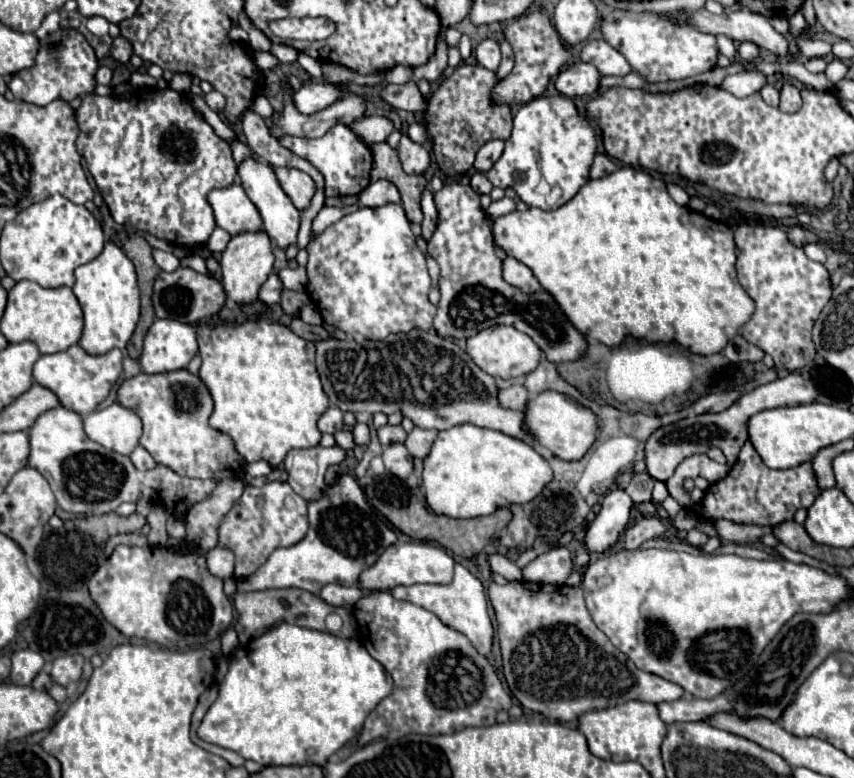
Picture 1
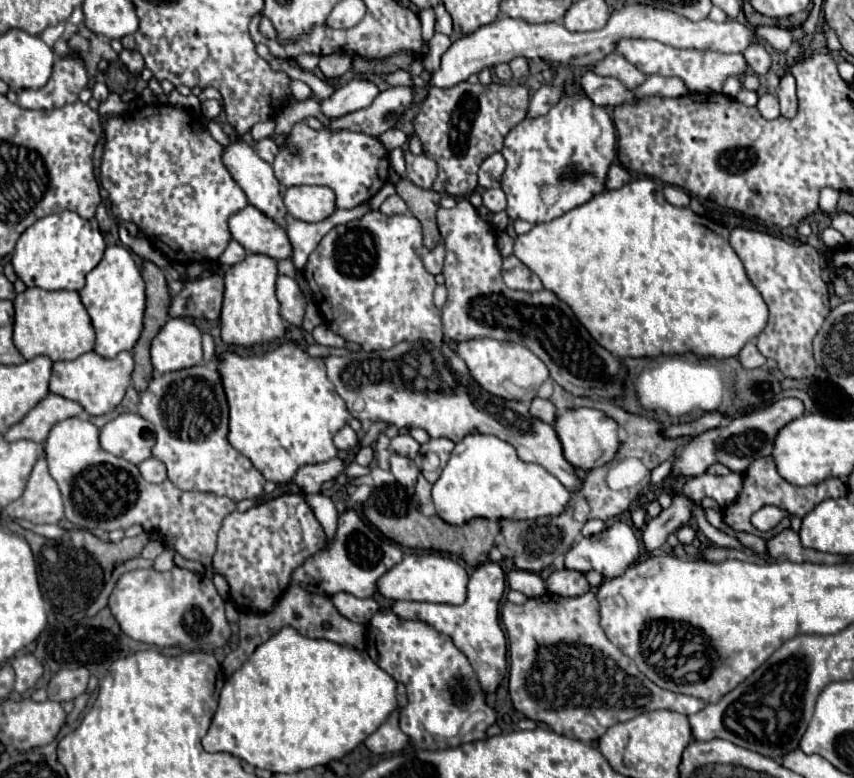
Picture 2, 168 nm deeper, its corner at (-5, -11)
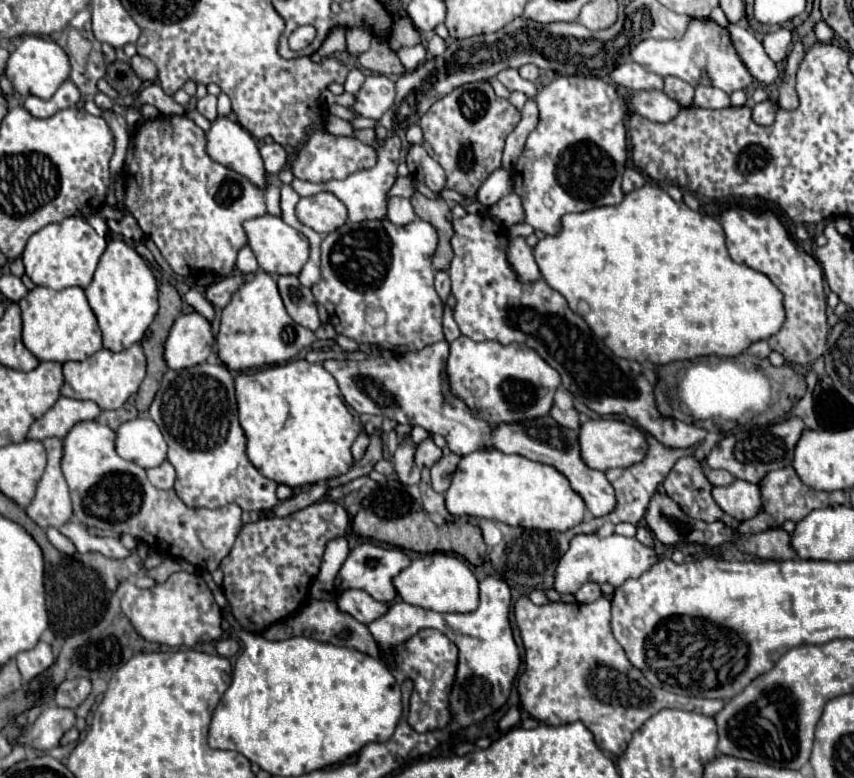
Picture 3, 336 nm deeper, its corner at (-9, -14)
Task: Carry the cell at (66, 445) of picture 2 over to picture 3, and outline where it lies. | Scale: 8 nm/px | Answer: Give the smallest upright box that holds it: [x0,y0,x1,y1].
[61,420,243,572]

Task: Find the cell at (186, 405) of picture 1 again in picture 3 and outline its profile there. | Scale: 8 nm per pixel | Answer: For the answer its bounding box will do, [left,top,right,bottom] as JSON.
[149,364,279,512]

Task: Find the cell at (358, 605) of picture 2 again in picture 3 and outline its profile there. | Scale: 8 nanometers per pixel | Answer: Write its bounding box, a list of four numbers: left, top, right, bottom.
[337,590,387,624]

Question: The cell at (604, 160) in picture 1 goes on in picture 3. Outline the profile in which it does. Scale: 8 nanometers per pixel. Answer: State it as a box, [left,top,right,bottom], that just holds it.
[623,168,647,192]

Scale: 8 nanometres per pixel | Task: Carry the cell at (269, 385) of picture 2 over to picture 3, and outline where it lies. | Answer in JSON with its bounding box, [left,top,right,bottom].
[235,360,363,488]

